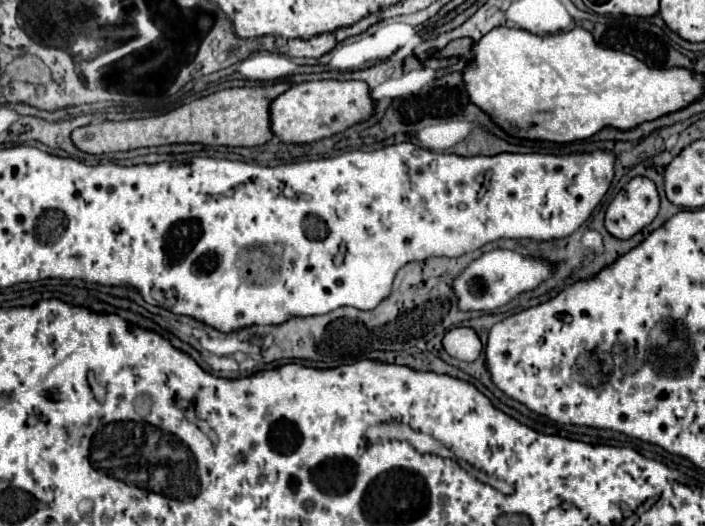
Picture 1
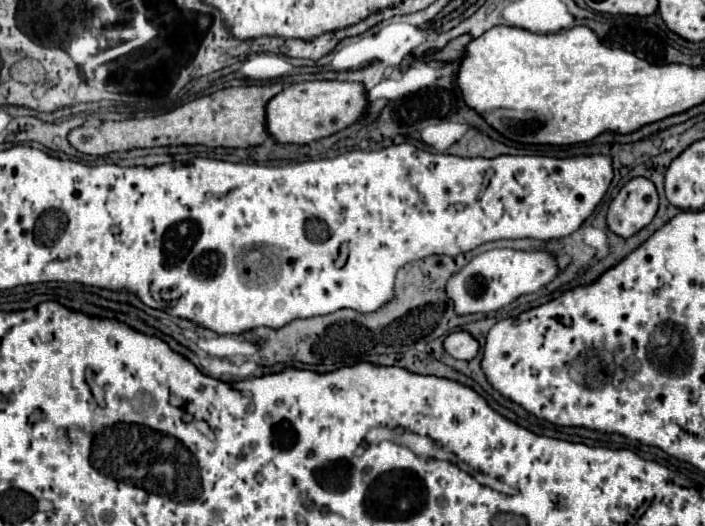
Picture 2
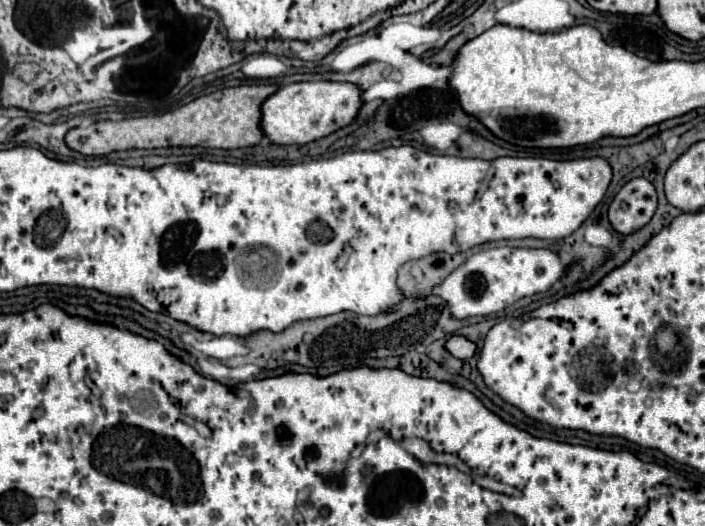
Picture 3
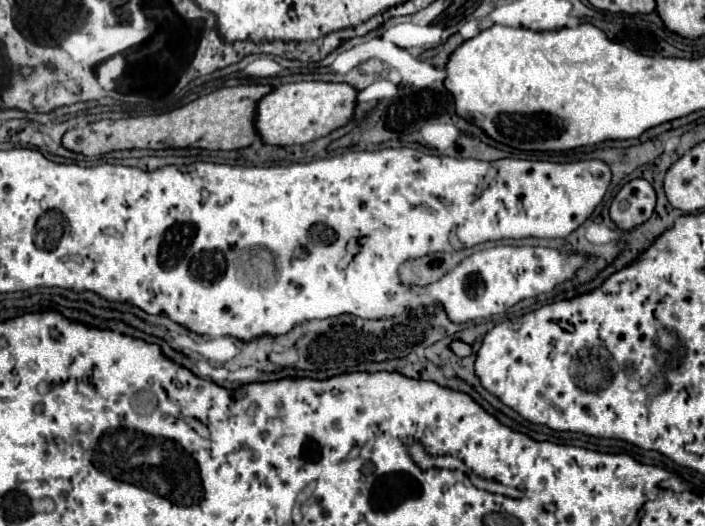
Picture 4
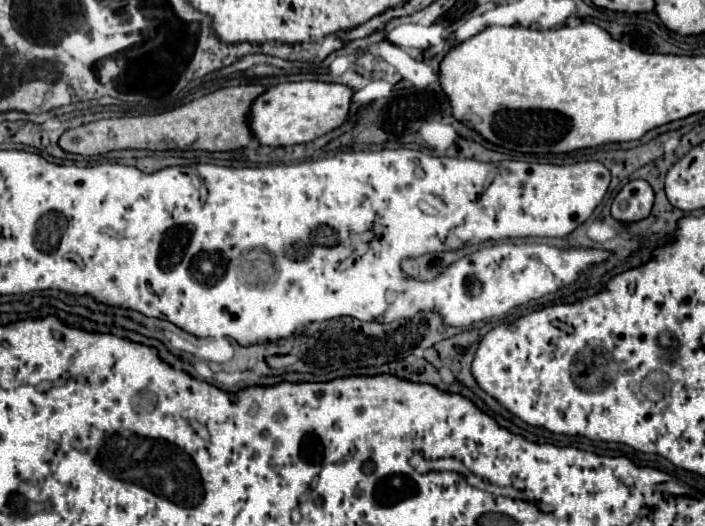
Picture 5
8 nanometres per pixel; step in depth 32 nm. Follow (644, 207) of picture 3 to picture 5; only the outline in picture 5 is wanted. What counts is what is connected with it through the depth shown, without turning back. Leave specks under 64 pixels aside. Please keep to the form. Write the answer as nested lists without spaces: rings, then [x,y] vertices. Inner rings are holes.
[[[646,180],[628,182],[612,202],[612,216],[616,220],[634,222],[650,214],[654,204],[654,192]]]

